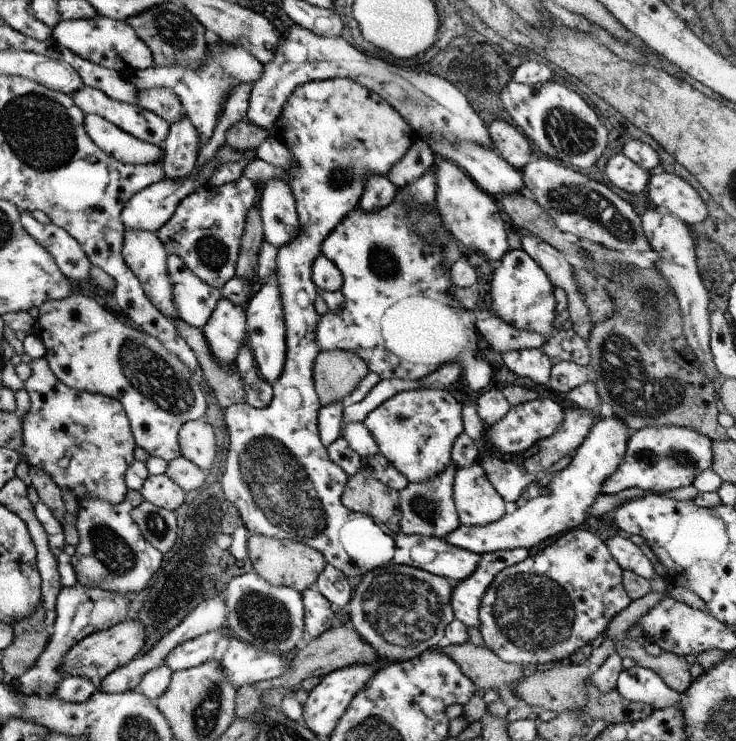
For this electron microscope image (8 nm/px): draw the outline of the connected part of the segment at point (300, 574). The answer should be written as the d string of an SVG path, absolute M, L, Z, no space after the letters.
M252 535L248 540L248 559L253 571L266 582L276 586L292 587L303 595L307 589L315 585L317 579L325 570L327 560L320 551L302 542L287 539L276 539L263 535Z

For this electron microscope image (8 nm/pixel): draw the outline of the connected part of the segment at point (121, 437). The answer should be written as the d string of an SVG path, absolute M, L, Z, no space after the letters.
M46 358L33 359L29 364L31 369L31 376L25 381L24 389L30 395L31 408L23 418L23 450L18 451L22 457L22 461L25 460L28 465L40 468L44 470L51 478L56 482L56 485L60 488L70 488L73 490L78 501L82 499L103 499L111 504L121 504L125 500L125 496L128 492L128 486L125 482L126 474L131 465L134 462L139 462L134 458L134 450L138 447L135 435L132 432L132 424L129 422L129 418L126 415L125 408L117 399L109 398L108 396L99 393L90 393L89 391L76 391L72 387L65 386L56 375L53 374L49 362Z

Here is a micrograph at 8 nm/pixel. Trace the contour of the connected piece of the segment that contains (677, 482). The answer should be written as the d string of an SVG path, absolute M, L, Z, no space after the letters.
M654 426L638 430L627 443L623 462L603 483L602 494L618 493L629 488L640 488L664 495L670 490L692 485L704 470L711 469L712 440L688 427Z

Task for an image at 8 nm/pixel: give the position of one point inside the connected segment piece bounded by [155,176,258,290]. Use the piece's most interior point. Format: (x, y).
(207, 228)

